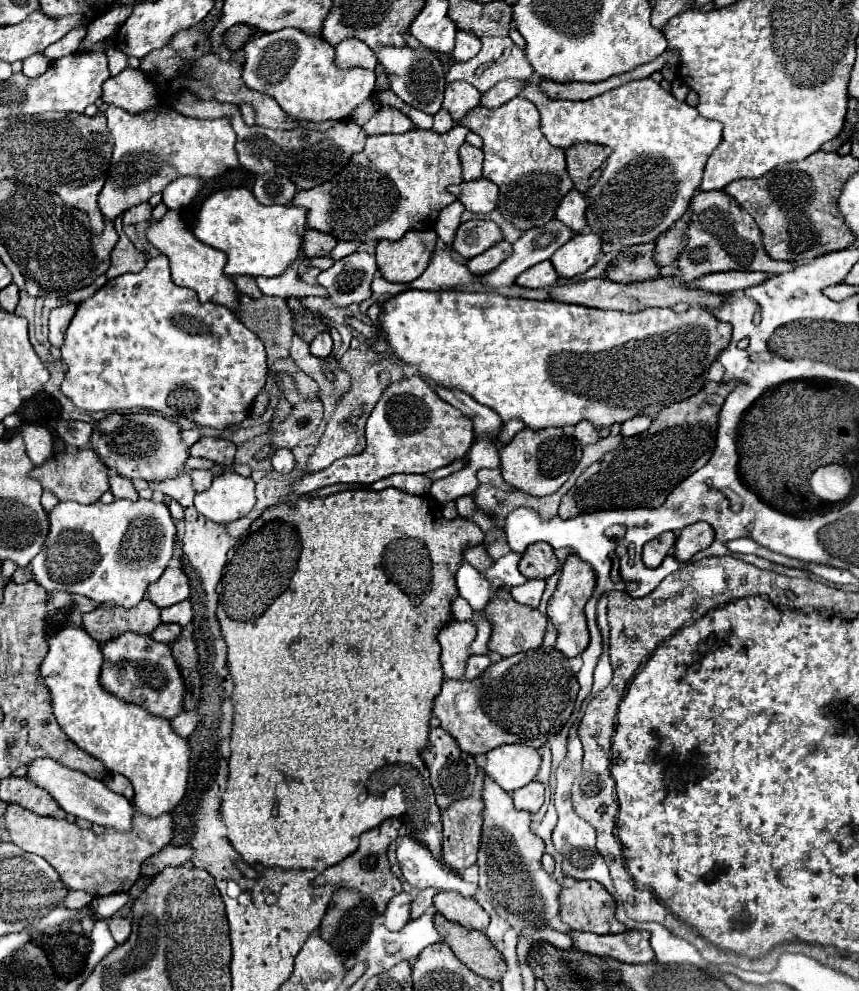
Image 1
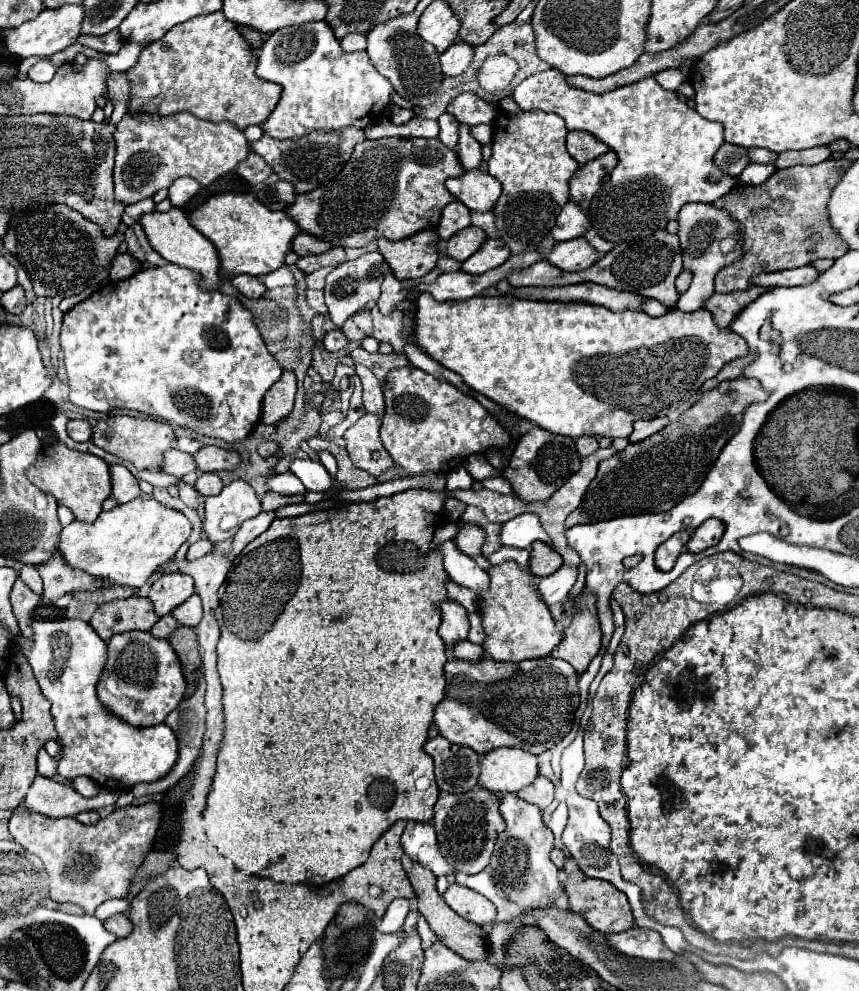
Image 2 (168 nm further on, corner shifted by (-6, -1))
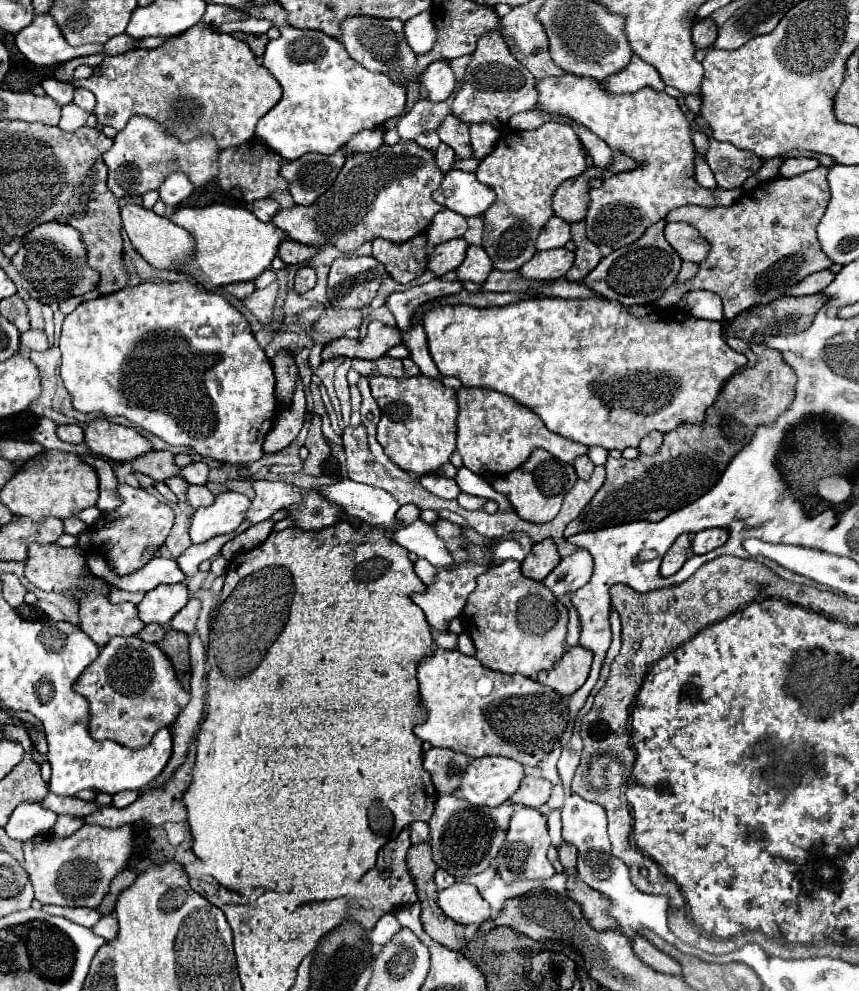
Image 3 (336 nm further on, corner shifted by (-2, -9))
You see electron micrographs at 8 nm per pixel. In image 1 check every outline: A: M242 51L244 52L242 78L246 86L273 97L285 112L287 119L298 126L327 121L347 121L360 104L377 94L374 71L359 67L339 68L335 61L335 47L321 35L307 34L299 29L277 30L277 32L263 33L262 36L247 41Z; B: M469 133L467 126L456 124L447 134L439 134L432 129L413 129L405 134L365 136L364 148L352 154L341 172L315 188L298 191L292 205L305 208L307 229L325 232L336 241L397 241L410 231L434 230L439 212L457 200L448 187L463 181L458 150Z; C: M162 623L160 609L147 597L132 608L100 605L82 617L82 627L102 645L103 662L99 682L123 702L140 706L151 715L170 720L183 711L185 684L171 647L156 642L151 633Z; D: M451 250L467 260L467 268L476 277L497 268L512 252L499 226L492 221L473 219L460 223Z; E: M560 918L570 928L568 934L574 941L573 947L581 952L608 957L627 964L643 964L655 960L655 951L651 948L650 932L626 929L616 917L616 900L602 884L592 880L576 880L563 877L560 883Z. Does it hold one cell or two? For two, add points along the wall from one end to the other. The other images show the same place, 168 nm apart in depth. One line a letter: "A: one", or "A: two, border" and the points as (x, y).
A: one
B: one
C: two, border (149, 635), (127, 631), (101, 644)
D: two, border (502, 239), (484, 250), (467, 261)
E: two, border (569, 929), (588, 930), (599, 934), (618, 933), (626, 929)

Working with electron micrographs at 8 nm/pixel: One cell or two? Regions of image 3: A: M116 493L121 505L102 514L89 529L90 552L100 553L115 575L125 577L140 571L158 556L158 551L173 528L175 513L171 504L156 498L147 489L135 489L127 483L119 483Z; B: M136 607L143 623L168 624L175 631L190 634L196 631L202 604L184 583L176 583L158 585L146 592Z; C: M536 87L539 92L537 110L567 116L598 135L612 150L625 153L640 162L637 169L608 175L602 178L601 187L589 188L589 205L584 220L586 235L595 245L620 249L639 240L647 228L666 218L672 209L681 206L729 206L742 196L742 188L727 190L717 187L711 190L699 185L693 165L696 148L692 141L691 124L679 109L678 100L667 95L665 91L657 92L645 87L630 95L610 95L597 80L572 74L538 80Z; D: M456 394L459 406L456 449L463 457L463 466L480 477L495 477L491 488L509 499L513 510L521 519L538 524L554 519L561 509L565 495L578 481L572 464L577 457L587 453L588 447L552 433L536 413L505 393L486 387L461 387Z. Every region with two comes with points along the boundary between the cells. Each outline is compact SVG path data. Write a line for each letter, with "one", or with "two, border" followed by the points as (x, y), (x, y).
A: one
B: two, border (191, 595), (180, 609), (168, 623)
C: one
D: two, border (571, 464), (557, 459), (544, 449), (536, 448), (511, 472), (495, 477)

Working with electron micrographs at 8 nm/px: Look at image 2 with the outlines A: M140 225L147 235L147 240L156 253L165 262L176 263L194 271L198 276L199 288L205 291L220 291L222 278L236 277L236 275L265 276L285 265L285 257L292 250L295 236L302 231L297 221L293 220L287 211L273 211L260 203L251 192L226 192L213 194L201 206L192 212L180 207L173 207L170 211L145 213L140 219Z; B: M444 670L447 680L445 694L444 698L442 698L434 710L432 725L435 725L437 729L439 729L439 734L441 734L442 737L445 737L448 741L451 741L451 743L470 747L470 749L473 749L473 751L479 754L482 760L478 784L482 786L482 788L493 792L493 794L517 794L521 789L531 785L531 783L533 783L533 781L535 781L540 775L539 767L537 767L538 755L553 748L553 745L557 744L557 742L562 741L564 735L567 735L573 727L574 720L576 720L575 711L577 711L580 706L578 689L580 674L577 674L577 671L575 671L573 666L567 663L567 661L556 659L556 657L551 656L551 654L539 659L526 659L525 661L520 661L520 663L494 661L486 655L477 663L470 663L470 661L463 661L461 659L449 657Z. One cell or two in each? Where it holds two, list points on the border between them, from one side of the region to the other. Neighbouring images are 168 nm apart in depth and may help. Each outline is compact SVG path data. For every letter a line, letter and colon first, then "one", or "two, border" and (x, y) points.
A: two, border (189, 213), (187, 215), (188, 220), (215, 247), (219, 258), (219, 274), (222, 277)
B: two, border (537, 755), (515, 746), (499, 746), (492, 748), (481, 757)

